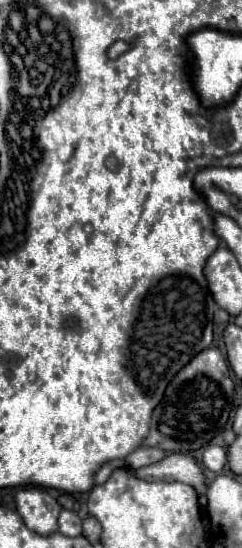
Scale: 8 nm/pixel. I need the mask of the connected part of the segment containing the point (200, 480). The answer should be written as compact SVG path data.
M169 453L165 459L161 459L155 465L141 467L137 471L137 477L147 481L181 481L191 485L199 493L199 503L207 505L207 485L203 469L197 465L197 461L187 453Z

